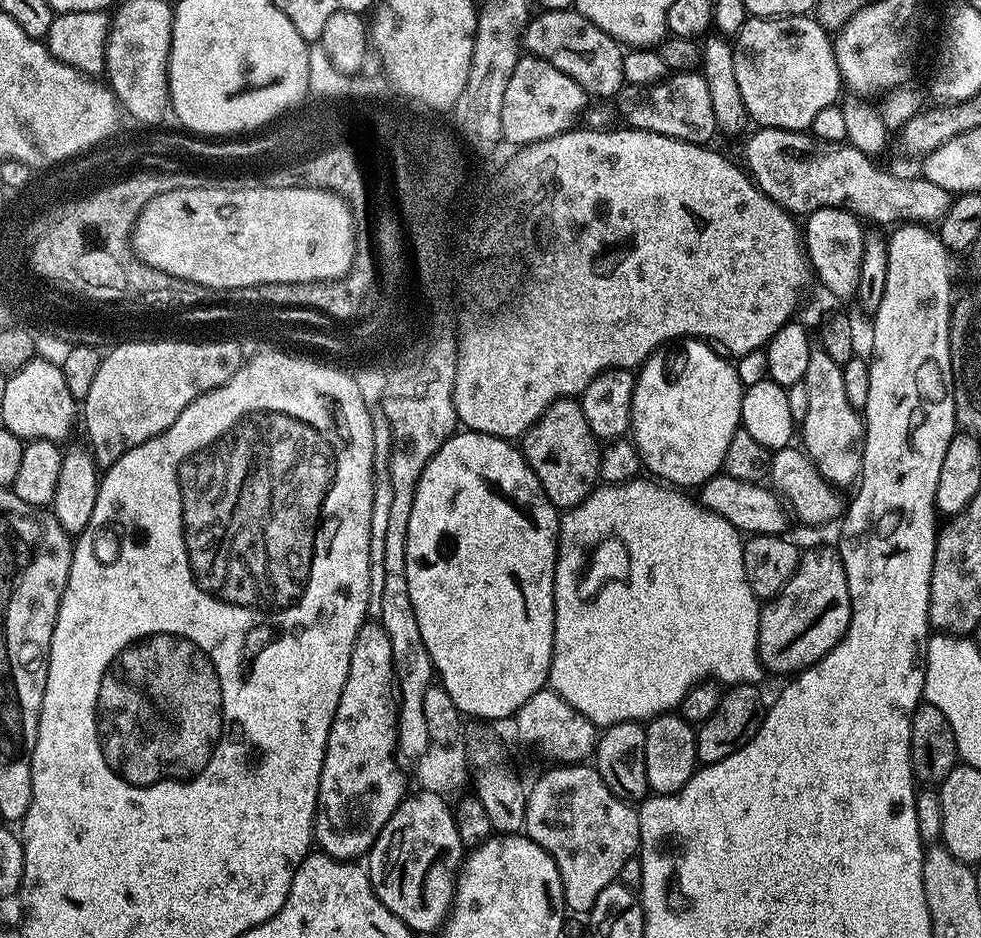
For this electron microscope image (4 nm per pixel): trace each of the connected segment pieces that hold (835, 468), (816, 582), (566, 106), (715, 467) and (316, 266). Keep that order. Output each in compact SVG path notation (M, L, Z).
M814 346L810 350L810 363L806 366L806 374L802 383L806 386L806 395L809 398L809 403L806 405L806 418L802 421L803 451L832 483L838 486L855 485L860 475L864 453L864 421L861 413L850 402L850 398L846 398L846 385L842 383L841 364L834 362L834 358L830 358L830 354L826 354L824 348Z
M835 547L805 551L795 574L777 596L761 607L758 626L760 663L769 673L795 674L811 668L843 638L852 617L846 570Z
M521 55L510 82L506 82L506 98L502 102L502 136L516 145L533 144L569 131L584 112L590 96L582 86L550 61L540 56Z
M684 338L675 346L653 352L635 373L630 439L640 452L641 465L647 471L649 468L653 477L684 490L702 486L723 469L726 446L730 446L730 438L742 428L740 415L745 385L740 383L735 363L727 364L715 350L703 339Z
M318 188L176 189L146 202L130 232L130 245L136 259L149 268L210 288L314 283L339 279L351 265L354 233L348 213L340 196Z

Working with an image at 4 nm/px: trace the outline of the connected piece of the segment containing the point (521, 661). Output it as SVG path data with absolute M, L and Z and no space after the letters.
M460 430L441 446L434 458L430 458L426 470L422 470L422 478L414 494L414 506L410 510L410 530L406 530L406 586L410 586L414 618L418 618L418 630L422 630L422 642L426 642L435 675L446 694L454 698L454 706L458 706L458 710L465 717L508 720L516 715L516 711L528 698L533 698L534 694L546 688L554 650L554 574L556 546L559 543L558 509L552 505L550 498L546 498L538 478L524 458L523 451L515 443L503 440L501 436Z

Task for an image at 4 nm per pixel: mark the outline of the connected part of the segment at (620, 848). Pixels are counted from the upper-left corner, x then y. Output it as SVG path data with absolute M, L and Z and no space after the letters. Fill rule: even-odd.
M587 763L565 764L552 766L549 772L544 772L536 780L536 785L527 789L526 818L523 831L558 866L558 874L562 878L564 891L564 906L569 913L591 912L594 902L598 902L598 894L606 890L606 886L617 883L620 879L622 866L637 855L640 847L640 814L629 801L622 800L606 786L595 767Z

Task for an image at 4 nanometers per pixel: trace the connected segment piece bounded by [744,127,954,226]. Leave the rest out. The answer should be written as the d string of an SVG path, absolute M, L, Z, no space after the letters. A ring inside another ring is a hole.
M762 127L755 131L744 146L747 171L774 203L797 217L823 208L844 208L857 218L874 220L878 226L897 221L936 226L952 205L953 193L942 186L923 178L896 180L894 173L879 168L873 157L847 142L826 142L807 131Z

